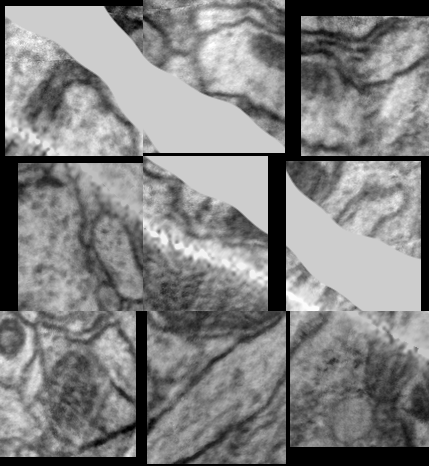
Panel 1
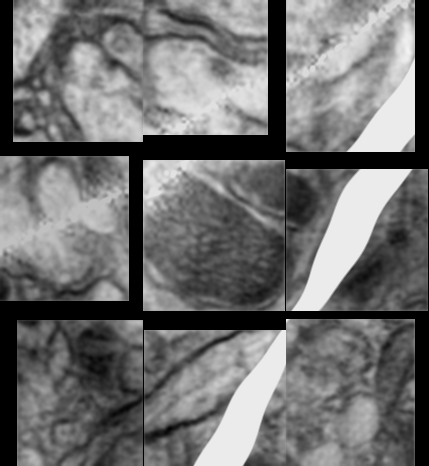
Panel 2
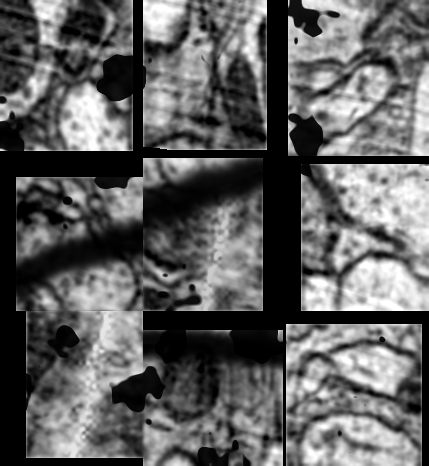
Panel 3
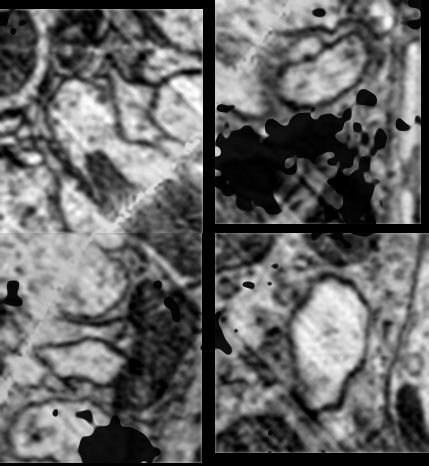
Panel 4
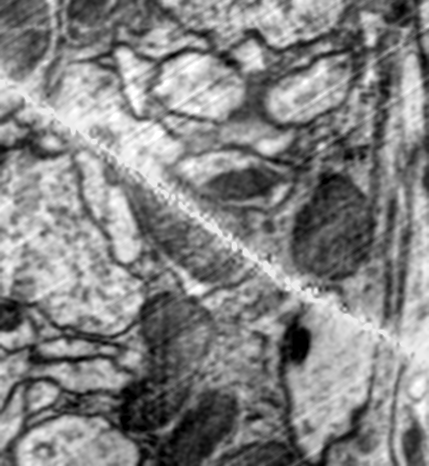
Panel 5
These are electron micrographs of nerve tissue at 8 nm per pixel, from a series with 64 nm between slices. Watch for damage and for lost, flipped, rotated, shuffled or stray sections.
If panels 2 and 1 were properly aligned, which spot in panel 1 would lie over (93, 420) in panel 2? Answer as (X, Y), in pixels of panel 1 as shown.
(61, 450)

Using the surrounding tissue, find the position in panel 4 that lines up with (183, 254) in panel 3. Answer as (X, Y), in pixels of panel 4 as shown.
(219, 261)

